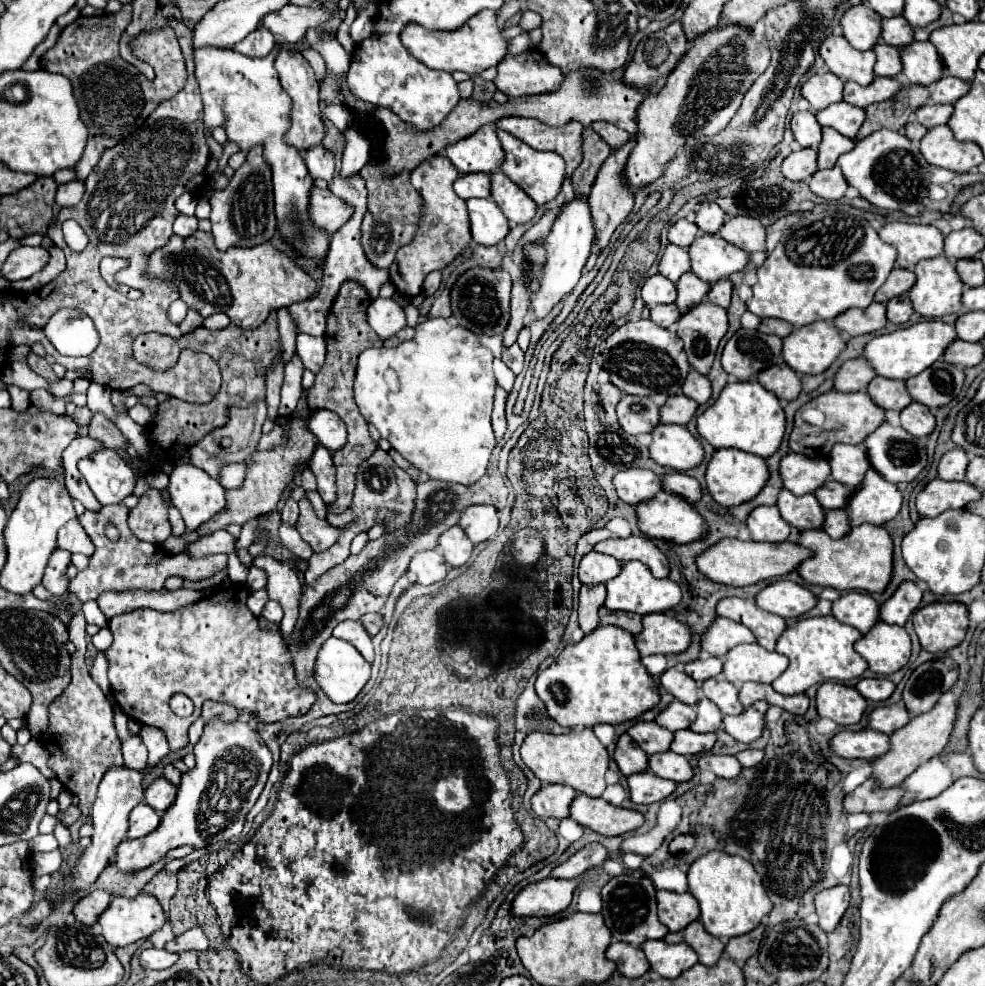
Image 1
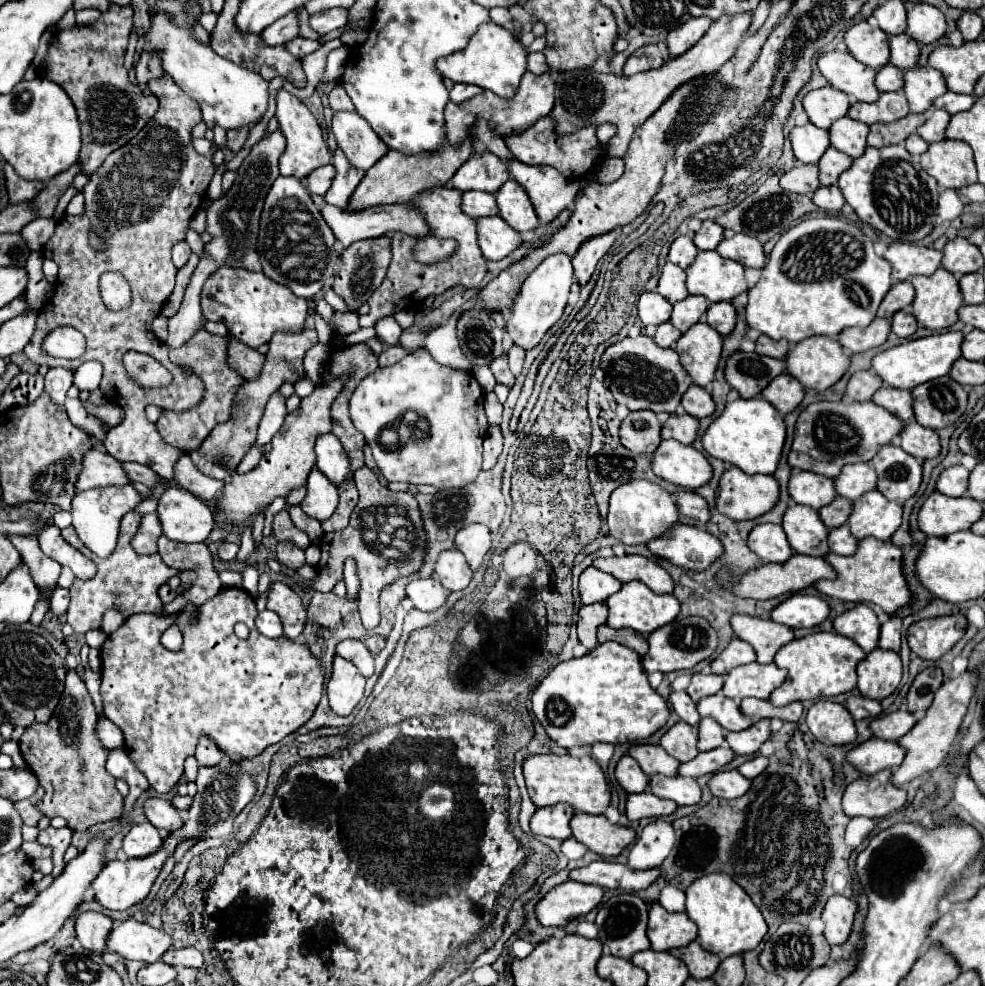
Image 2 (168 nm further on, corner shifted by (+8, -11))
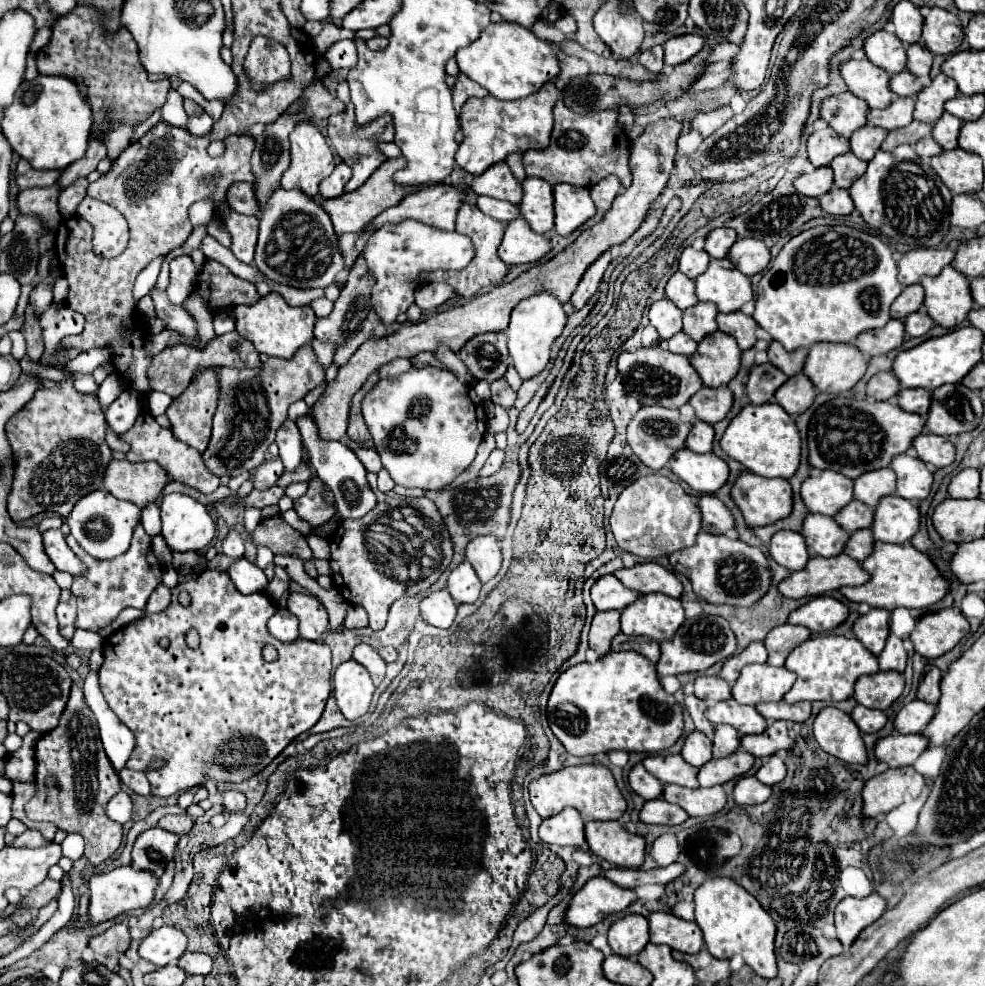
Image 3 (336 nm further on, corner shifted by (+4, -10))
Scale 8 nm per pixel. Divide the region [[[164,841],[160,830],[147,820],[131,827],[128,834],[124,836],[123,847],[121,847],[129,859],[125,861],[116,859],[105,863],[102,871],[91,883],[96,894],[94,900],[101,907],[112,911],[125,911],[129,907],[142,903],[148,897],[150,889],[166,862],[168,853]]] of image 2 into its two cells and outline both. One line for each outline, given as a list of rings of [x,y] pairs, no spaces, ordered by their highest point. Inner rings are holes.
[[[146,820],[135,824],[128,830],[121,848],[124,849],[128,858],[141,859],[153,855],[161,846],[165,845],[164,841],[160,830]]]
[[[163,845],[153,855],[145,858],[129,858],[125,861],[116,859],[106,862],[102,871],[91,883],[96,894],[94,900],[101,907],[112,911],[125,911],[129,907],[139,905],[148,897],[150,889],[152,889],[164,862],[166,862],[167,854],[165,845]]]

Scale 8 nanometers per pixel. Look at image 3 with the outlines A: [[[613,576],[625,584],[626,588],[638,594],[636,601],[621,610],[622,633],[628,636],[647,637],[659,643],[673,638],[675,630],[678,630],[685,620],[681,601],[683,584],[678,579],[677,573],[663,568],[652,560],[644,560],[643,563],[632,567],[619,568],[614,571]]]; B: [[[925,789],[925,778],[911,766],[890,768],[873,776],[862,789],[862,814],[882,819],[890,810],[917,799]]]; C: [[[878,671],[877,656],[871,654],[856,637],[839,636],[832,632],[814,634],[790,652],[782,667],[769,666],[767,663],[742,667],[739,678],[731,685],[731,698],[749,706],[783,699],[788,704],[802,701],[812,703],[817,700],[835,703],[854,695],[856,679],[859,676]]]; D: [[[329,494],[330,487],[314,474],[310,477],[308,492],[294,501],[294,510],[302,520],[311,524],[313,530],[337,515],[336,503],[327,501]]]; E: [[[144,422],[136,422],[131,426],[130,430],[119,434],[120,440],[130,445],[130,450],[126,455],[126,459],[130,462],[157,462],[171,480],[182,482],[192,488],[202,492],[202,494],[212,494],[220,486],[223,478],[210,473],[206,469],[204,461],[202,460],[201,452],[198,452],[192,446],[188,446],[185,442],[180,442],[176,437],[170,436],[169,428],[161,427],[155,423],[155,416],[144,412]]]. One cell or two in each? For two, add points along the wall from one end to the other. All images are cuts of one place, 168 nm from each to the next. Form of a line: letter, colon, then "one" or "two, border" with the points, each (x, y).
A: two, border (638, 594), (657, 591), (680, 599)
B: one
C: two, border (784, 665), (796, 677), (792, 685), (782, 696), (783, 698)
D: one
E: one

